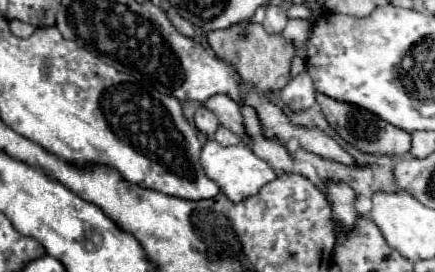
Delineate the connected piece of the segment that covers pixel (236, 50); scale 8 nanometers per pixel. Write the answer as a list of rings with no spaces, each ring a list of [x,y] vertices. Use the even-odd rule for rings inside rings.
[[[237,23],[229,29],[211,31],[207,41],[221,59],[237,67],[237,73],[245,83],[251,83],[259,91],[279,91],[289,83],[289,67],[297,49],[293,43],[285,41],[283,35],[269,35],[259,23]]]

